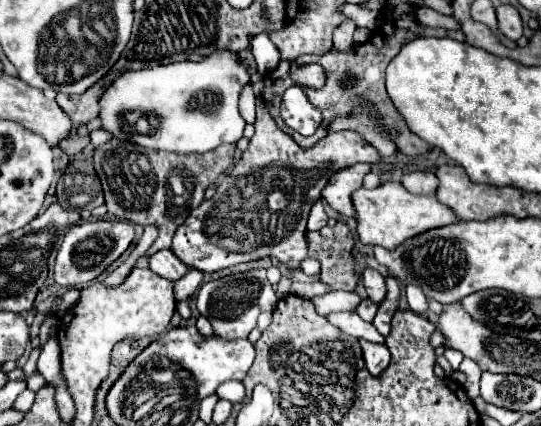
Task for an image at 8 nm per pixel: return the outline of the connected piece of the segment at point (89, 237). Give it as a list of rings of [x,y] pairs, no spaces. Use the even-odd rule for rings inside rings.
[[[126,221],[80,223],[66,231],[54,267],[54,281],[64,287],[84,287],[94,281],[110,263],[114,263],[132,243],[134,227]]]

